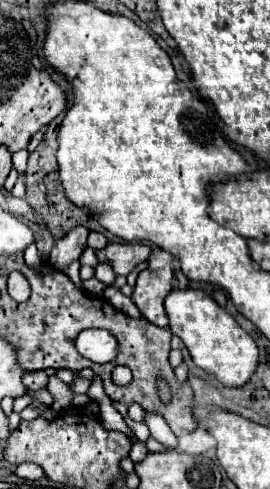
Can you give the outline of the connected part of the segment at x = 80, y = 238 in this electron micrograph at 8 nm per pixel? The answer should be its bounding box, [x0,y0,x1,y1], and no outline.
[50,227,88,269]

